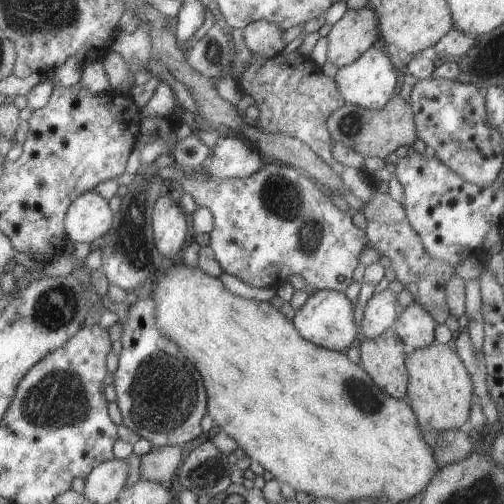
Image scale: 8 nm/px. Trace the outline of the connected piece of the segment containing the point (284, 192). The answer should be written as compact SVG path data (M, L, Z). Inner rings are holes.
M274 162L274 164L265 164L258 172L255 172L246 178L229 178L221 181L213 180L208 182L188 178L181 183L184 192L189 192L195 198L198 207L208 207L212 211L214 222L213 231L209 234L209 246L212 248L216 260L221 265L223 274L236 276L236 278L250 286L256 286L258 288L268 286L276 290L278 290L284 282L288 282L288 277L293 274L300 274L300 276L306 280L307 284L315 291L326 289L344 293L348 286L353 283L352 272L354 272L358 264L358 257L367 246L369 238L367 237L367 234L362 229L358 228L352 221L352 212L338 209L332 203L330 193L296 167L284 163L279 166Z

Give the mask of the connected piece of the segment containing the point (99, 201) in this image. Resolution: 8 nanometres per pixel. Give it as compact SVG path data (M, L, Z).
M88 191L77 198L67 219L70 238L74 243L91 243L110 230L112 210L108 200L96 191Z

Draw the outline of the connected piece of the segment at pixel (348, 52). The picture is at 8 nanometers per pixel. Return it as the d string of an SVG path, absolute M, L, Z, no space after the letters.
M348 9L327 35L327 60L338 68L358 60L370 47L381 44L379 20L374 10Z

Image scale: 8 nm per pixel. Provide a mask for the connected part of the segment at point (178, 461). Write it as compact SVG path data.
M183 445L157 446L142 455L140 479L171 485L175 473L183 463L182 448Z

